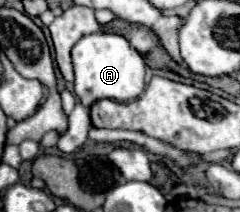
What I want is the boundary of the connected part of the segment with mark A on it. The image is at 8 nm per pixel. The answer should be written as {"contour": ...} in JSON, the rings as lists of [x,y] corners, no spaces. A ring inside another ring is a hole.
{"contour":[[[96,33],[82,37],[72,49],[72,63],[76,75],[74,93],[86,107],[92,107],[100,99],[132,101],[144,91],[146,63],[142,55],[122,35]]]}

